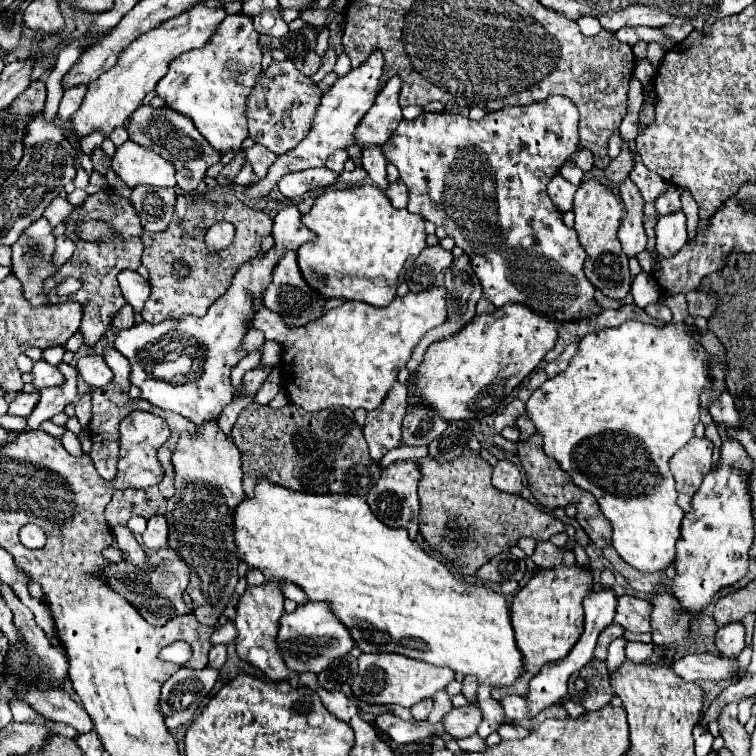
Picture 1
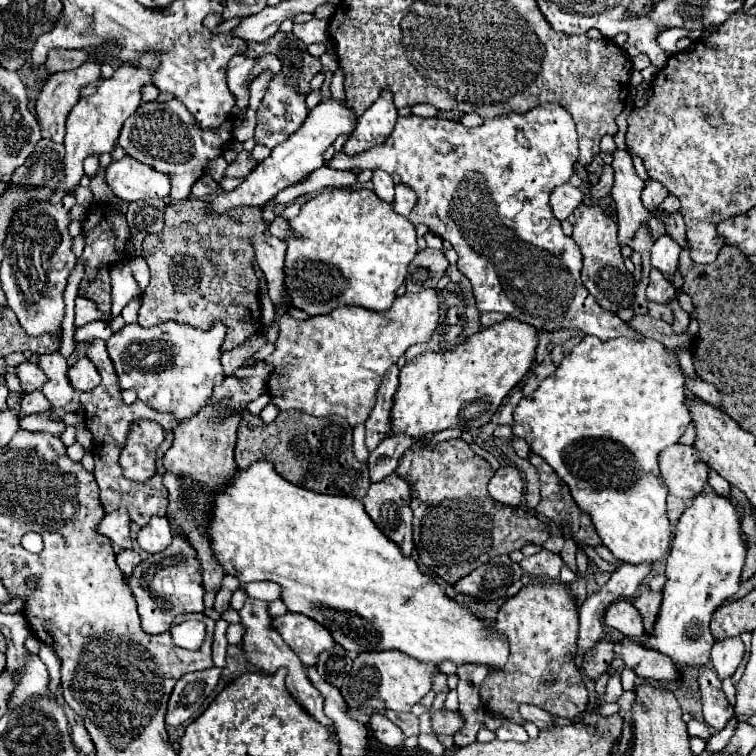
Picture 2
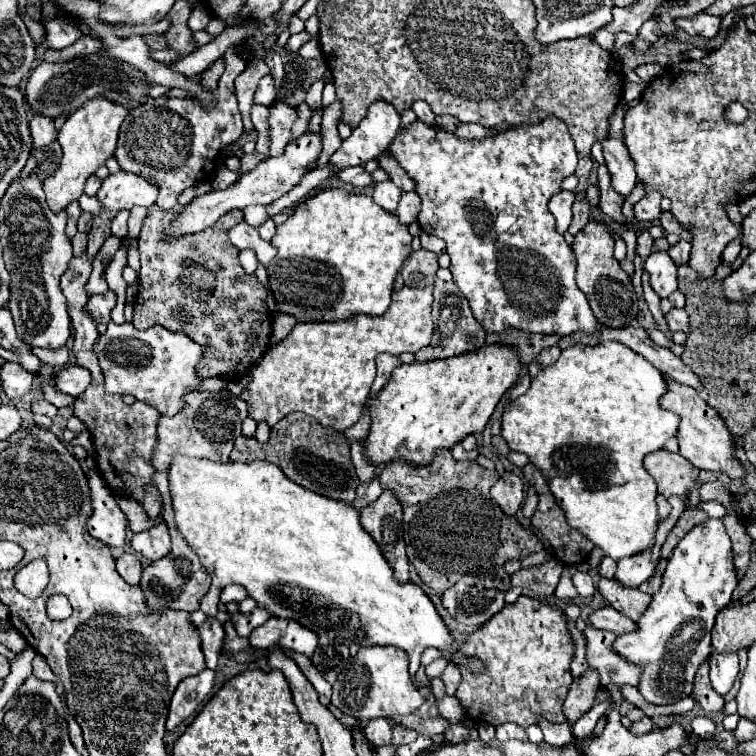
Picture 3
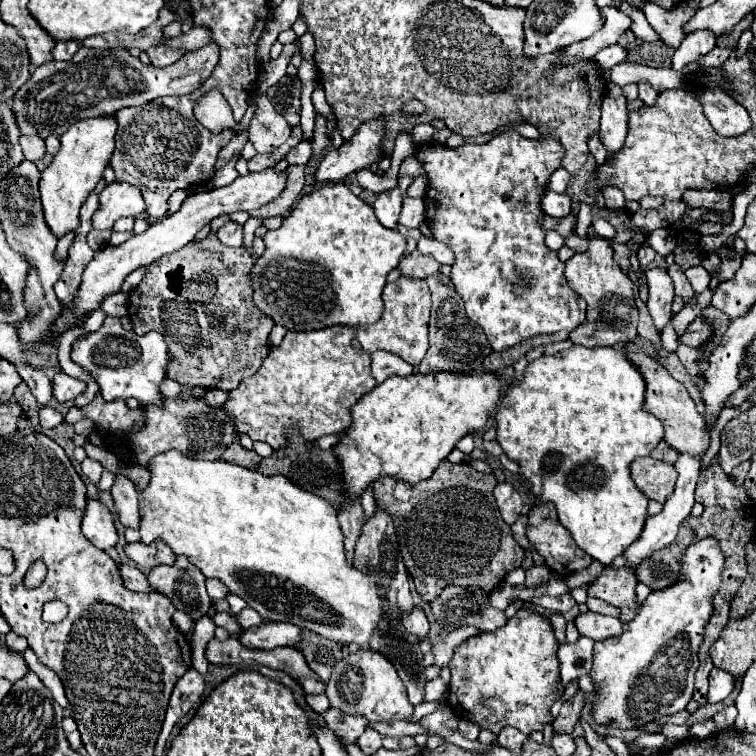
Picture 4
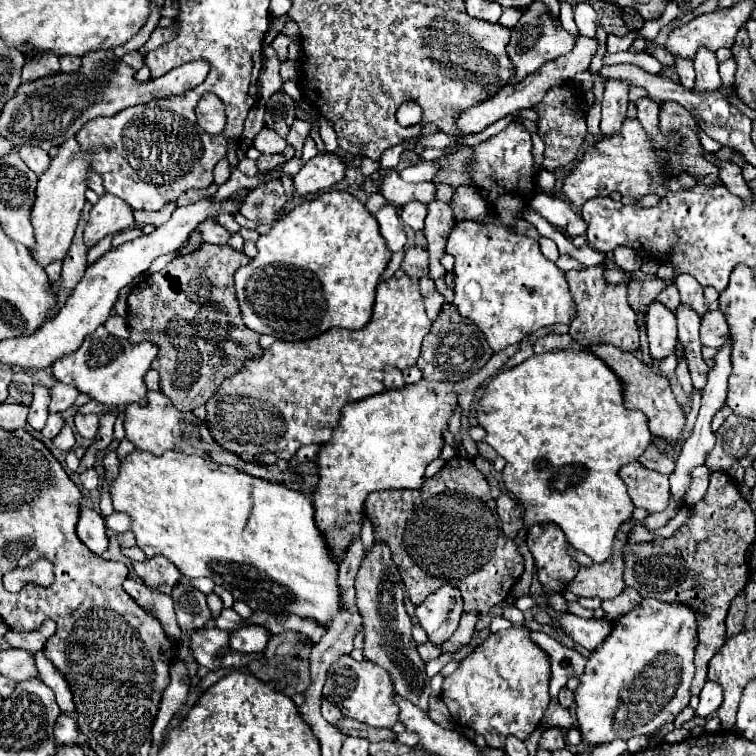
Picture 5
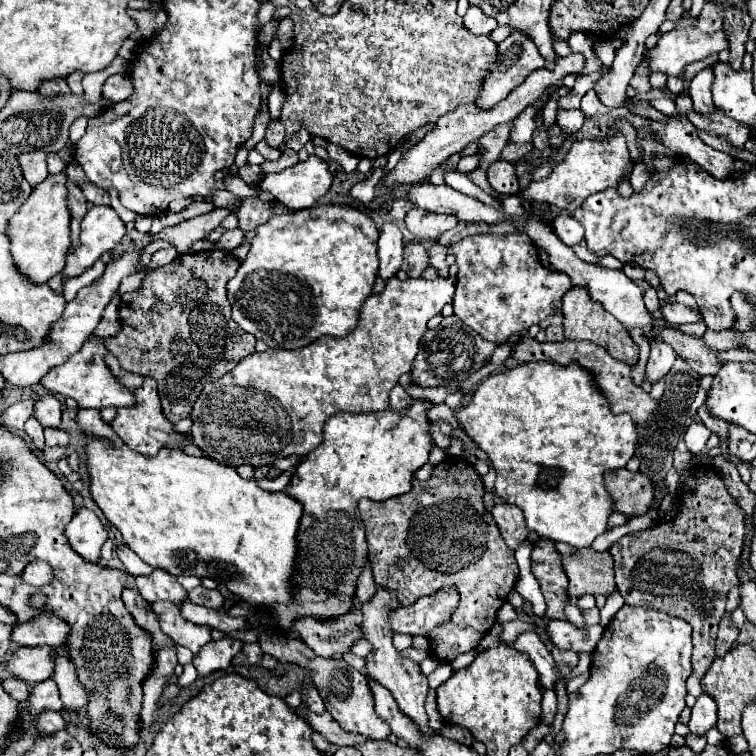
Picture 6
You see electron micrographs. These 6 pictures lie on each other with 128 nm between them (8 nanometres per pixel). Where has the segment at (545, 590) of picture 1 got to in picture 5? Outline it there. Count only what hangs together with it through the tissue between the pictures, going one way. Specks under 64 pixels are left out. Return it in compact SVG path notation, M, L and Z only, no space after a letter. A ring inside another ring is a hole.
M512 626L510 630L502 630L496 634L490 634L480 648L476 648L472 654L468 654L458 670L444 678L442 684L442 700L450 710L450 716L456 724L472 728L476 734L482 734L486 738L488 748L504 750L506 736L516 738L528 738L538 726L540 720L550 704L548 694L548 682L550 682L550 660L548 654L544 654L532 640L530 632L524 626Z

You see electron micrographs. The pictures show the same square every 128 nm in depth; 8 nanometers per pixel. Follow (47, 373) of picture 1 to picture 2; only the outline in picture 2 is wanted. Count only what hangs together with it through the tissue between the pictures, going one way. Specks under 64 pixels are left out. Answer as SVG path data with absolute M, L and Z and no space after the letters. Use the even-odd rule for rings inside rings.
M22 362L16 368L16 376L20 378L20 386L22 386L22 392L24 394L34 392L34 390L40 390L42 384L46 382L44 372L36 364L32 364L32 362Z

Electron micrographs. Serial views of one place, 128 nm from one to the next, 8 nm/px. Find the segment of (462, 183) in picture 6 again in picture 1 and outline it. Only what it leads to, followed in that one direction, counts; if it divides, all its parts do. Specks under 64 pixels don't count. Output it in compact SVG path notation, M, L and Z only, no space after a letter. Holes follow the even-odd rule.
M366 146L362 148L362 166L368 172L368 176L372 178L372 182L386 190L388 188L388 178L386 178L386 160L382 156L380 146Z

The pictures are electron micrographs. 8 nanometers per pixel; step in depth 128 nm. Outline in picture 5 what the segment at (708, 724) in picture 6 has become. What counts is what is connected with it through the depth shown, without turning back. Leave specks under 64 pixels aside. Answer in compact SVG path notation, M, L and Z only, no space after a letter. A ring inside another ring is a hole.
M706 682L706 686L702 688L698 698L700 698L700 704L696 708L696 716L698 718L712 716L720 708L720 704L722 704L722 688L720 688L720 684Z

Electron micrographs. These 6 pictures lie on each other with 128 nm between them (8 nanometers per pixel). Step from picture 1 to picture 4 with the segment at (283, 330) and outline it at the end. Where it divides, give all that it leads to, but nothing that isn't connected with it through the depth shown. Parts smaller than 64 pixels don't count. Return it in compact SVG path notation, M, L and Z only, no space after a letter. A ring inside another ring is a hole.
M400 276L396 282L386 284L382 292L384 312L378 322L368 326L332 326L312 332L286 332L282 344L272 346L268 358L262 362L260 370L248 380L242 380L236 390L228 394L224 410L232 416L236 424L236 434L248 434L254 442L266 442L274 450L286 448L290 438L290 428L298 428L304 440L318 440L326 434L342 434L350 420L350 408L370 392L376 382L372 382L370 356L376 350L386 350L416 368L428 350L428 320L430 320L430 292L424 280Z

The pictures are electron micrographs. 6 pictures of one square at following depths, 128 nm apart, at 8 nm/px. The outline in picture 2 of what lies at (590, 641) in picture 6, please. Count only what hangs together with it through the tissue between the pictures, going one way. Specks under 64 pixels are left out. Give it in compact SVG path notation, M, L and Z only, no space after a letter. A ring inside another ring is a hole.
M618 600L610 604L608 612L604 614L604 624L608 628L622 632L624 636L634 636L634 638L644 636L642 618L630 600Z

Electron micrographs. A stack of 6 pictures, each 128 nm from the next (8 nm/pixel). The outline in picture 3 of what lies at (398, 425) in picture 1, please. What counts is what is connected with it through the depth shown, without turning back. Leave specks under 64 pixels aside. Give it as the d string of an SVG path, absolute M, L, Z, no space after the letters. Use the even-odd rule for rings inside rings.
M380 354L380 356L376 358L376 368L378 368L378 372L376 372L376 380L374 380L374 384L372 384L370 396L376 396L376 392L380 392L380 390L384 388L384 384L388 382L388 376L390 376L392 370L394 370L396 366L400 366L400 364L402 364L400 358L398 358L398 356L392 356L392 354ZM364 412L362 418L360 418L352 428L348 428L348 430L342 432L344 438L346 438L346 440L364 440L366 434L368 434L368 422L370 422L368 412Z

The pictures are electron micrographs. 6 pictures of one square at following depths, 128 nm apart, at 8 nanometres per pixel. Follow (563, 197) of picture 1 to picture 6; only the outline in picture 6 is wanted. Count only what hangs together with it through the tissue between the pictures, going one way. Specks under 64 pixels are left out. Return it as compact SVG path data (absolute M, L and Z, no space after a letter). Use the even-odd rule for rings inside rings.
M558 216L554 222L554 232L560 236L560 240L566 244L566 246L574 246L574 244L580 244L584 240L584 228L580 222L576 222L572 216Z

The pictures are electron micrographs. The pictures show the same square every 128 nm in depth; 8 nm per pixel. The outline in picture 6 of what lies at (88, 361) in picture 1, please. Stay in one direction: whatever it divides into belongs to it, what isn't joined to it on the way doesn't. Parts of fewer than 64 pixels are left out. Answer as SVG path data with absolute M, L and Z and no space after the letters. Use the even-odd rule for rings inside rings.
M52 394L38 398L38 402L34 404L34 418L42 424L42 428L58 428L60 412L62 412L62 402Z

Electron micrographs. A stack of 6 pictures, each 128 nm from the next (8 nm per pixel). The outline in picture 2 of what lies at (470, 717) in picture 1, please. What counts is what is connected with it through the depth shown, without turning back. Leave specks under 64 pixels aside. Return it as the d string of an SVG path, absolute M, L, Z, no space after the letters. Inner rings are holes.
M438 710L432 714L432 730L436 734L456 734L462 726L462 716L460 712L448 712L448 710Z

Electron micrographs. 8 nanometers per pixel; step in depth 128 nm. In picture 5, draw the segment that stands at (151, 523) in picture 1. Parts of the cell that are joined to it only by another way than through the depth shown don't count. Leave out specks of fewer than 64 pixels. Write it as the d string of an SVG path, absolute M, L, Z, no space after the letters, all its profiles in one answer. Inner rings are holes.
M156 556L146 562L132 562L132 568L148 588L164 594L170 594L172 588L182 580L178 568L164 556Z

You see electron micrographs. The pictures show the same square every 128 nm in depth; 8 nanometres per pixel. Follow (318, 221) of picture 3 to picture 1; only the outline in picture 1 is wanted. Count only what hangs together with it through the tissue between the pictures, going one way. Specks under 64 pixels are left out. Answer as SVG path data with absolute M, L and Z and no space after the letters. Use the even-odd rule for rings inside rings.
M370 184L326 190L302 220L308 230L316 232L316 240L296 250L300 274L324 300L344 298L378 308L388 306L396 296L404 262L426 248L424 218L392 208L388 196Z

